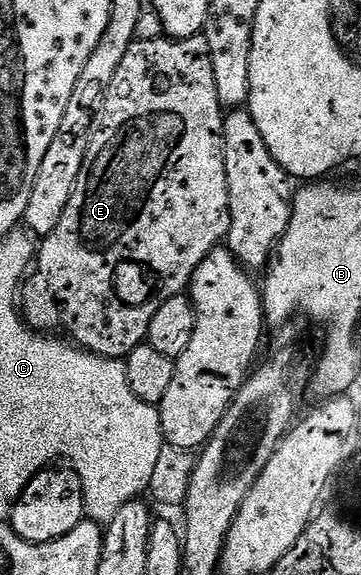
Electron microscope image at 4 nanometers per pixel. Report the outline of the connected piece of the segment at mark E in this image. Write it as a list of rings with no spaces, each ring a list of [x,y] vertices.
[[[205,34],[193,35],[187,39],[135,39],[128,53],[124,53],[124,61],[120,61],[120,69],[116,69],[112,85],[108,85],[108,97],[104,97],[104,109],[98,121],[98,130],[88,145],[88,153],[80,169],[76,189],[72,189],[72,201],[68,201],[68,209],[64,209],[60,225],[56,225],[56,229],[52,229],[52,233],[48,233],[41,240],[32,270],[20,288],[20,314],[31,331],[61,333],[75,347],[81,347],[82,350],[102,359],[125,360],[126,356],[132,353],[132,349],[146,342],[148,325],[152,325],[152,317],[156,317],[160,305],[164,305],[164,301],[172,297],[183,294],[189,288],[190,278],[196,273],[200,261],[204,261],[208,253],[219,250],[221,243],[218,242],[221,239],[223,242],[230,234],[228,173],[222,148],[223,118],[224,108],[216,93],[216,73],[212,73],[212,57]]]

